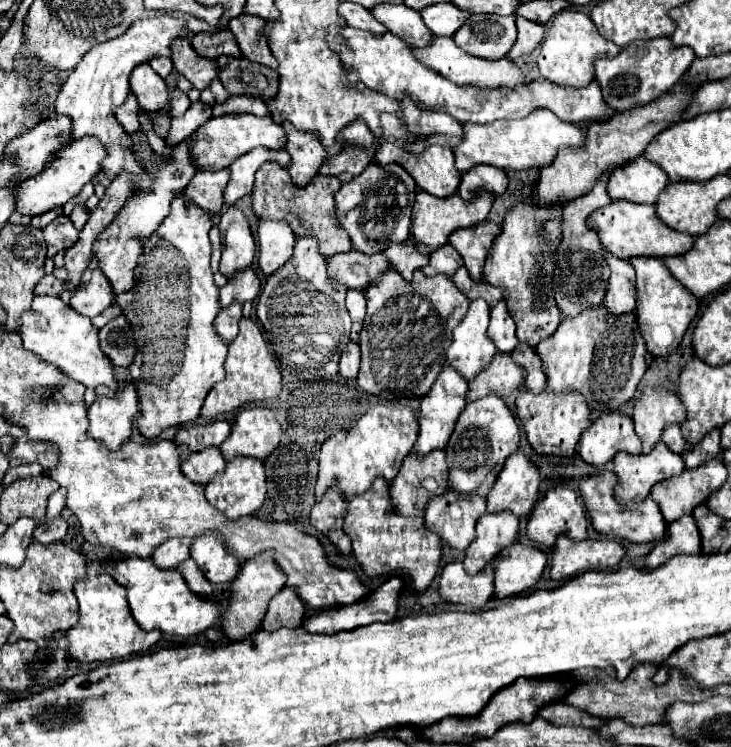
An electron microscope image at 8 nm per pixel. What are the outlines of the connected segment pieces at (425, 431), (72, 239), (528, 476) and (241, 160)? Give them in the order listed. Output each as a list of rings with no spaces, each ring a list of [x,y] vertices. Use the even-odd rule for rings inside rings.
[[[445,365],[439,373],[439,377],[435,379],[431,391],[423,397],[421,401],[421,409],[419,409],[419,437],[415,443],[415,453],[419,457],[423,457],[425,453],[433,451],[433,449],[445,449],[449,435],[455,427],[455,421],[459,417],[459,413],[465,407],[465,393],[467,393],[467,381],[463,379],[463,375],[453,367],[453,365]]]
[[[57,217],[55,221],[51,221],[45,229],[45,241],[47,241],[47,257],[55,257],[55,253],[59,251],[67,251],[77,243],[77,235],[79,231],[73,227],[69,217]]]
[[[515,451],[487,495],[487,511],[509,509],[517,517],[527,517],[537,503],[539,483],[539,467],[523,451]]]
[[[253,149],[253,151],[245,153],[243,157],[237,157],[229,167],[231,179],[229,179],[229,185],[225,187],[225,205],[233,205],[237,199],[251,193],[253,181],[255,181],[255,171],[265,161],[277,161],[283,167],[287,167],[289,165],[289,153],[285,149],[279,149],[279,151]]]

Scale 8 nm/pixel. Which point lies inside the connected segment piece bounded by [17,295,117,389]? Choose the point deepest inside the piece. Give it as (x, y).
(57, 333)

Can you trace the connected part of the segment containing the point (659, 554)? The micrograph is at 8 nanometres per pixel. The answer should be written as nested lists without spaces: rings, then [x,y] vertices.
[[[693,515],[669,523],[669,537],[653,547],[653,551],[647,555],[645,567],[653,571],[661,567],[665,561],[669,561],[673,555],[681,555],[681,553],[687,555],[701,553],[701,535],[697,531],[697,521]]]

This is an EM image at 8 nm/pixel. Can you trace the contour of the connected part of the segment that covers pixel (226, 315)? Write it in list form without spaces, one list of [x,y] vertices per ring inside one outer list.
[[[231,303],[229,307],[219,311],[215,319],[215,329],[225,339],[225,343],[231,343],[231,337],[237,335],[239,319],[241,319],[241,303]]]

